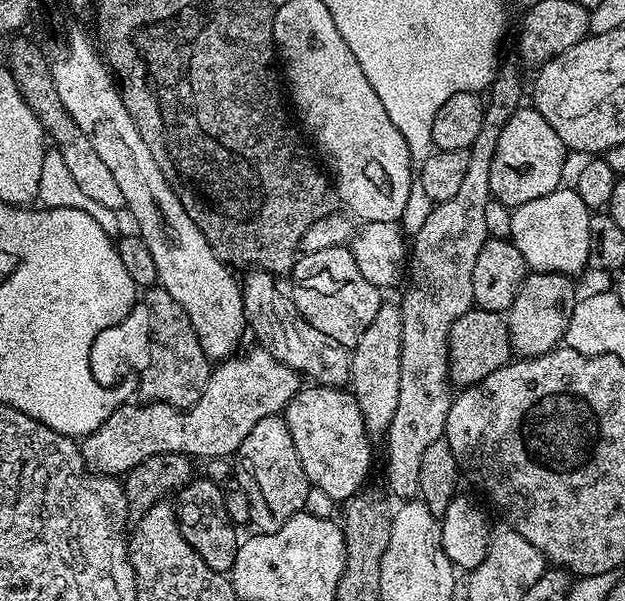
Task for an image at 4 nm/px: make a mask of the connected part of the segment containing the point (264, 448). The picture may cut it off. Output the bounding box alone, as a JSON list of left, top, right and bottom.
[233,415,312,534]

